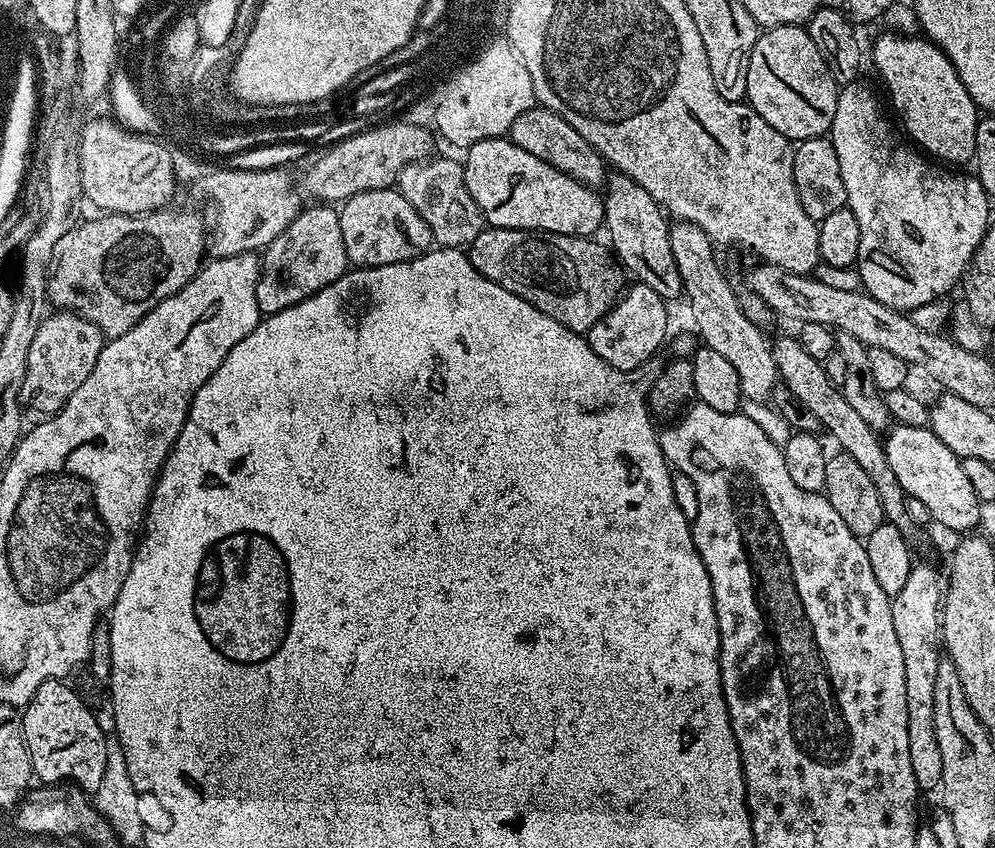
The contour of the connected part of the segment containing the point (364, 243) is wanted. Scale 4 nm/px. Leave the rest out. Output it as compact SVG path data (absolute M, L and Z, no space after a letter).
M395 187L366 190L354 194L339 205L342 242L353 265L362 268L377 268L383 264L406 262L429 251L434 241L426 222L406 202L406 198Z

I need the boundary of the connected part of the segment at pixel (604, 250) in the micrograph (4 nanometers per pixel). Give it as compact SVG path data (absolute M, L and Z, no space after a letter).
M488 226L473 238L466 251L478 274L510 290L510 294L518 294L518 298L542 310L552 323L566 326L571 332L587 334L594 322L601 320L620 299L625 287L625 273L613 253L603 243L594 241L527 228Z

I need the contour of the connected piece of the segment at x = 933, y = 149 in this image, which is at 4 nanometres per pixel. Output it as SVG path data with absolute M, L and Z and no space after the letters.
M888 32L878 37L872 44L876 72L884 79L892 108L900 115L908 131L907 139L913 145L919 146L929 157L949 165L964 164L967 160L969 163L976 155L976 103L966 94L958 70L954 70L944 51L931 40L916 36L895 36Z

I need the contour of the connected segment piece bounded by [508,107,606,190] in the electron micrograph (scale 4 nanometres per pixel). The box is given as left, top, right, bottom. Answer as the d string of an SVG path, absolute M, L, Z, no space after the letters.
M536 107L520 114L511 124L508 138L512 144L534 157L542 158L542 162L554 166L554 170L574 178L579 184L593 190L605 187L606 162L600 157L598 150L594 150L594 146L590 146L590 142L586 142L586 138L582 138L582 134L578 134L578 130L570 126L570 122L566 122L566 118L554 114L549 108Z

